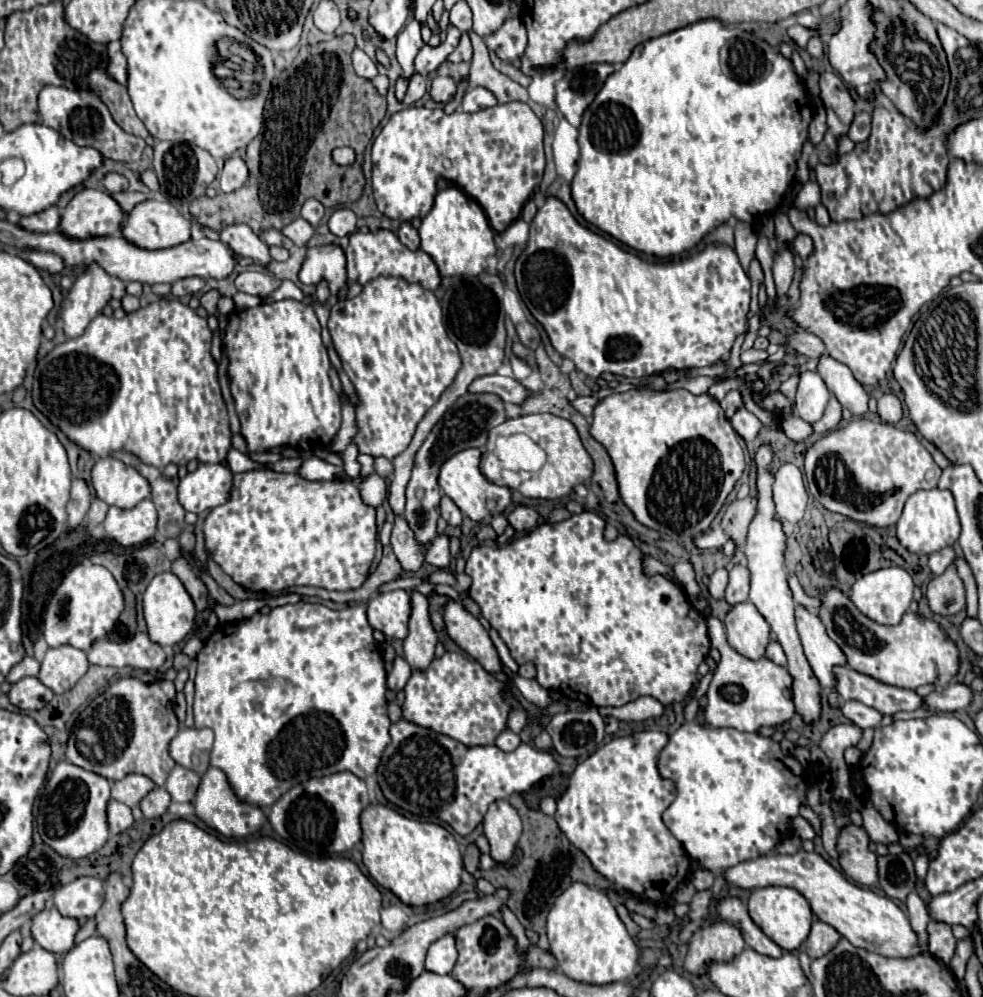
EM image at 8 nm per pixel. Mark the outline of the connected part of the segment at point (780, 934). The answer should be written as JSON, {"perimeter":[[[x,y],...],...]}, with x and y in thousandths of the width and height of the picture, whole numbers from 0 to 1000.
{"perimeter":[[[781,889],[781,891],[771,891],[763,897],[761,903],[761,917],[769,925],[769,929],[785,941],[796,953],[806,955],[812,953],[814,947],[822,941],[824,937],[824,927],[826,927],[826,913],[820,901],[810,895],[808,891],[796,891],[796,889]]]}

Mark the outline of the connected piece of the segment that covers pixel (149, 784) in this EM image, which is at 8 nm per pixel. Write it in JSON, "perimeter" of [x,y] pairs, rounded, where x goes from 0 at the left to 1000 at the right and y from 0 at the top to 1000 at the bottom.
{"perimeter":[[[130,776],[124,782],[114,786],[114,800],[128,806],[128,808],[138,808],[159,786],[144,776]]]}

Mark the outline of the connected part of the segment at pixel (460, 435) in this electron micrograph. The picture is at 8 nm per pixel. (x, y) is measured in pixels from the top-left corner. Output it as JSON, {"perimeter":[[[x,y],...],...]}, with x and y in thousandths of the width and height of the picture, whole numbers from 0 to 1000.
{"perimeter":[[[472,395],[464,405],[452,415],[452,419],[439,429],[439,435],[431,441],[429,449],[423,453],[423,463],[419,469],[419,479],[413,489],[413,522],[423,536],[427,546],[435,546],[444,540],[444,522],[448,520],[448,489],[446,489],[446,471],[452,459],[472,451],[472,449],[490,449],[496,439],[496,431],[515,421],[513,403],[503,395]]]}

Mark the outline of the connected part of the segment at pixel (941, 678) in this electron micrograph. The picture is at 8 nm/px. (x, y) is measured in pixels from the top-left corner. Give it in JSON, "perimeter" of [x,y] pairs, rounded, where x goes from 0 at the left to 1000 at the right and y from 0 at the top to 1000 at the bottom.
{"perimeter":[[[844,592],[836,598],[834,622],[840,626],[844,640],[859,652],[863,668],[875,676],[887,678],[893,684],[932,692],[940,686],[954,690],[966,686],[977,672],[977,652],[962,638],[958,628],[936,616],[924,614],[911,628],[897,628],[875,616],[867,602],[855,592]]]}

